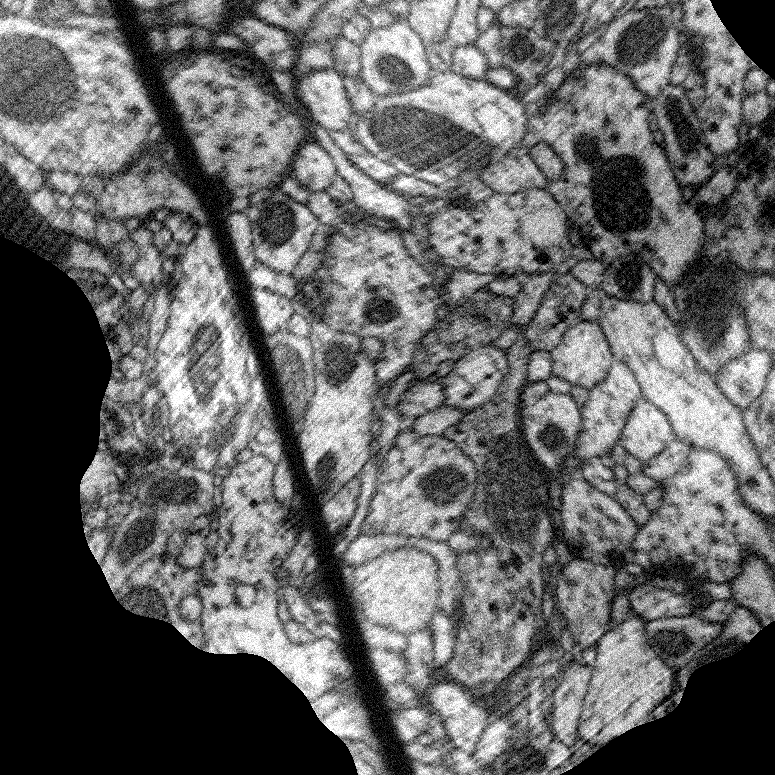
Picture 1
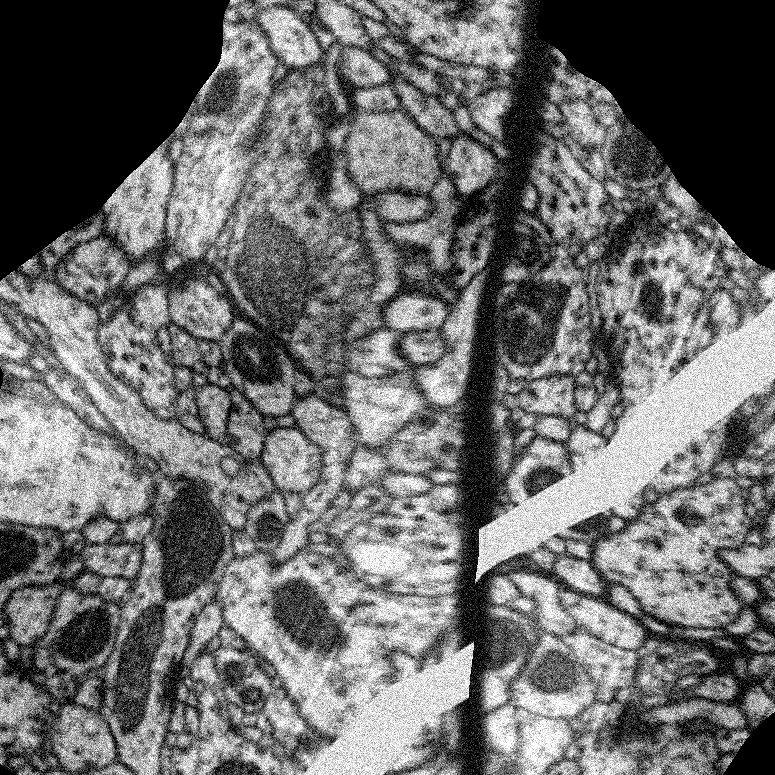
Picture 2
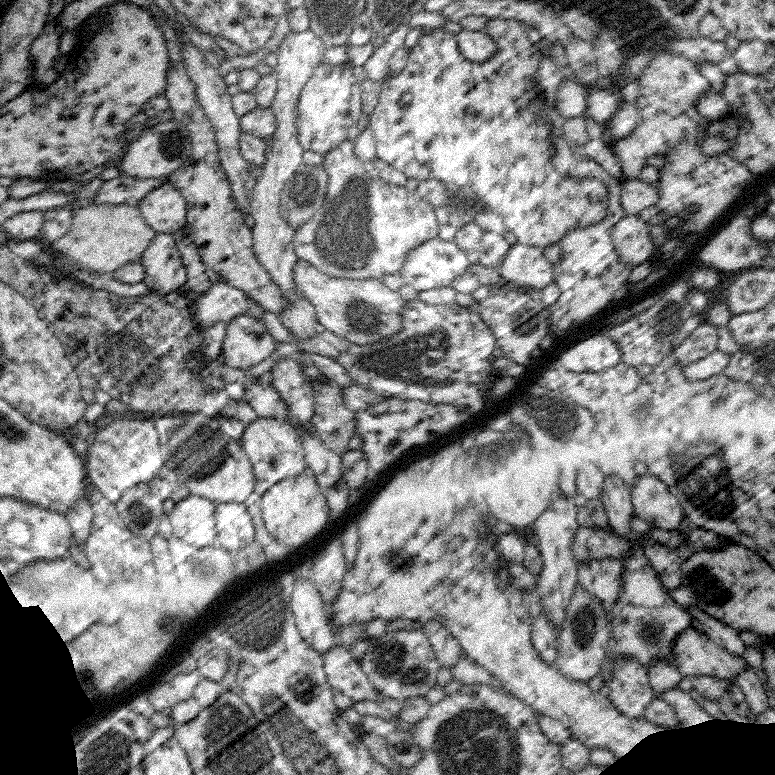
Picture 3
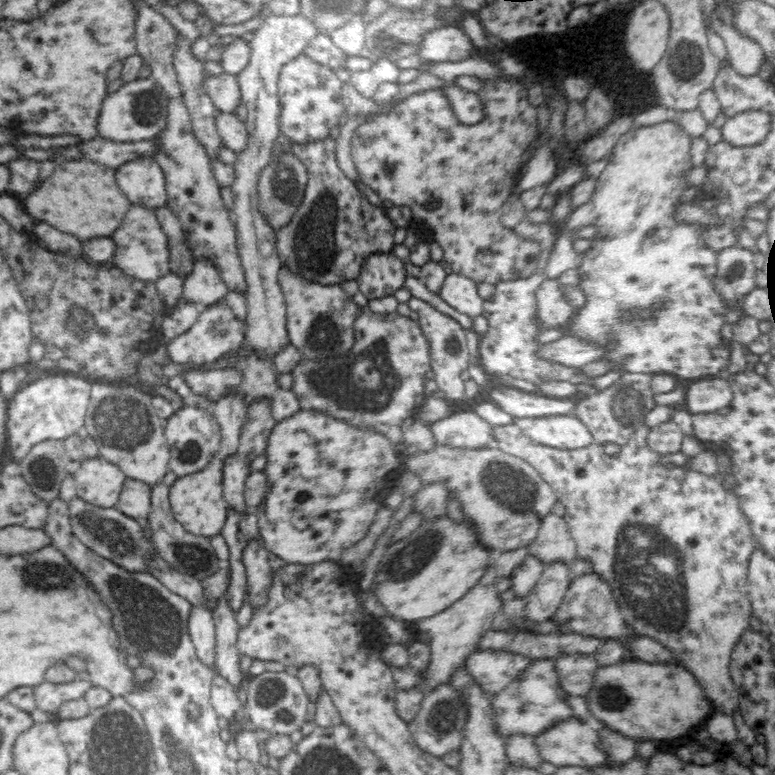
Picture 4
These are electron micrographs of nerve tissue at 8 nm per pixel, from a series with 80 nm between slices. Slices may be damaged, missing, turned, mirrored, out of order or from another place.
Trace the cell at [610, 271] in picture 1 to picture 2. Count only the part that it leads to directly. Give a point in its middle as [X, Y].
[266, 522]

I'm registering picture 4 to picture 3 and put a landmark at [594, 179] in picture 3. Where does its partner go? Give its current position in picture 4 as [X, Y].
[535, 240]

